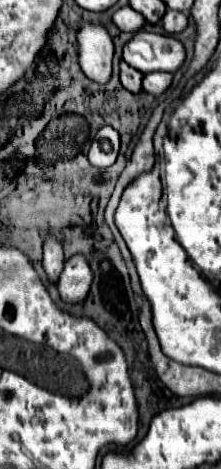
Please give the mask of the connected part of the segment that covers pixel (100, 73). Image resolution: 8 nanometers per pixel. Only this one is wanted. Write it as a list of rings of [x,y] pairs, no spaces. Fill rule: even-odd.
[[[83,22],[77,30],[77,58],[83,74],[99,84],[111,76],[113,42],[99,22]]]

